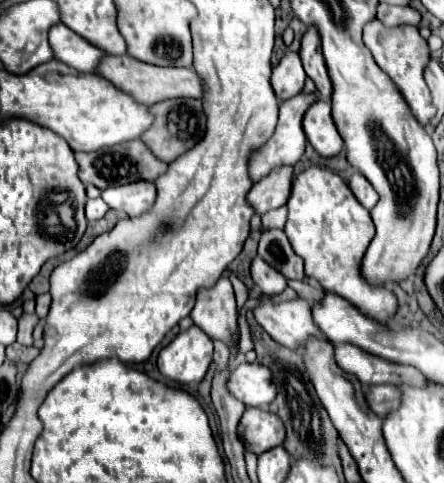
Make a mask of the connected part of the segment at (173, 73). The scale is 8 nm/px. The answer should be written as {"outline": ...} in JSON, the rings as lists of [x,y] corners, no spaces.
{"outline":[[[128,54],[104,56],[98,68],[98,74],[110,80],[112,84],[120,86],[124,92],[132,94],[140,104],[146,104],[146,106],[158,104],[160,100],[168,100],[168,98],[180,98],[180,96],[202,98],[204,96],[204,84],[194,68],[162,68],[162,66],[140,62]]]}

